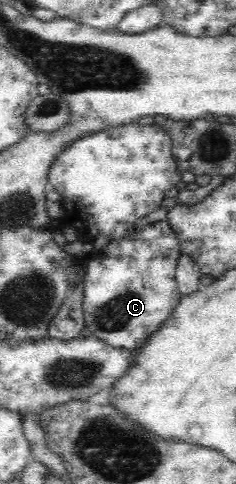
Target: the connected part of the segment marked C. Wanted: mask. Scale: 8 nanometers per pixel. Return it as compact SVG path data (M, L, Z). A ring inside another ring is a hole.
M167 220L157 221L134 232L124 240L112 240L100 252L93 252L86 258L87 270L82 280L82 312L85 329L92 336L109 344L112 348L134 350L145 342L146 335L157 329L167 318L181 297L175 283L175 266L181 255L179 242Z

